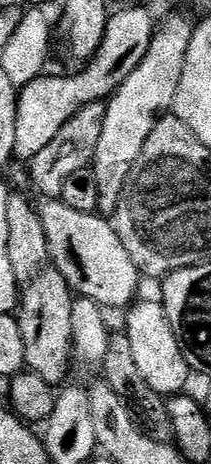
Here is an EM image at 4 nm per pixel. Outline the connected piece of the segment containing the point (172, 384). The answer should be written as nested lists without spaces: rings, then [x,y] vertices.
[[[158,300],[143,301],[132,304],[126,310],[127,326],[125,332],[129,339],[129,347],[133,347],[133,363],[137,363],[137,371],[141,379],[151,390],[166,399],[182,394],[187,385],[189,370],[179,341],[173,335],[173,327],[169,327],[167,316]]]

